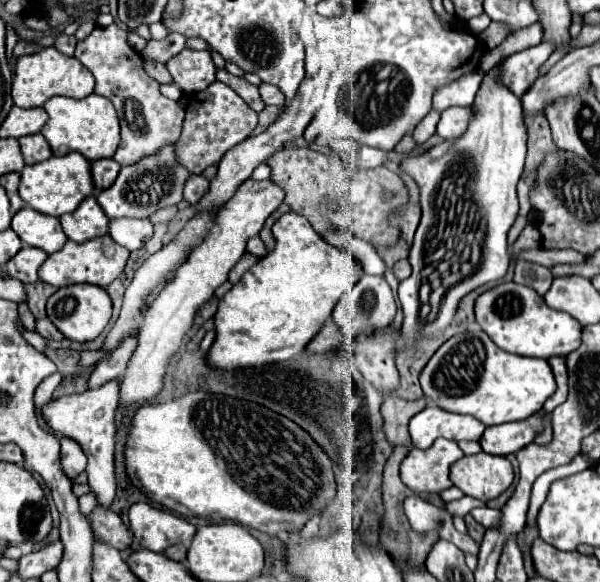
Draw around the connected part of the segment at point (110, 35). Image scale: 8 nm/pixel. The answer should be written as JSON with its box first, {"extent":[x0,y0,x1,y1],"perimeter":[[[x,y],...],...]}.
{"extent":[75,23,185,165],"perimeter":[[[115,23],[95,27],[85,41],[77,43],[75,57],[93,73],[95,93],[111,99],[115,105],[121,121],[121,143],[113,157],[119,165],[131,165],[143,155],[157,151],[163,143],[175,143],[179,139],[185,111],[177,101],[161,95],[159,83],[145,73],[141,53],[127,43],[127,29],[121,29]]]}

